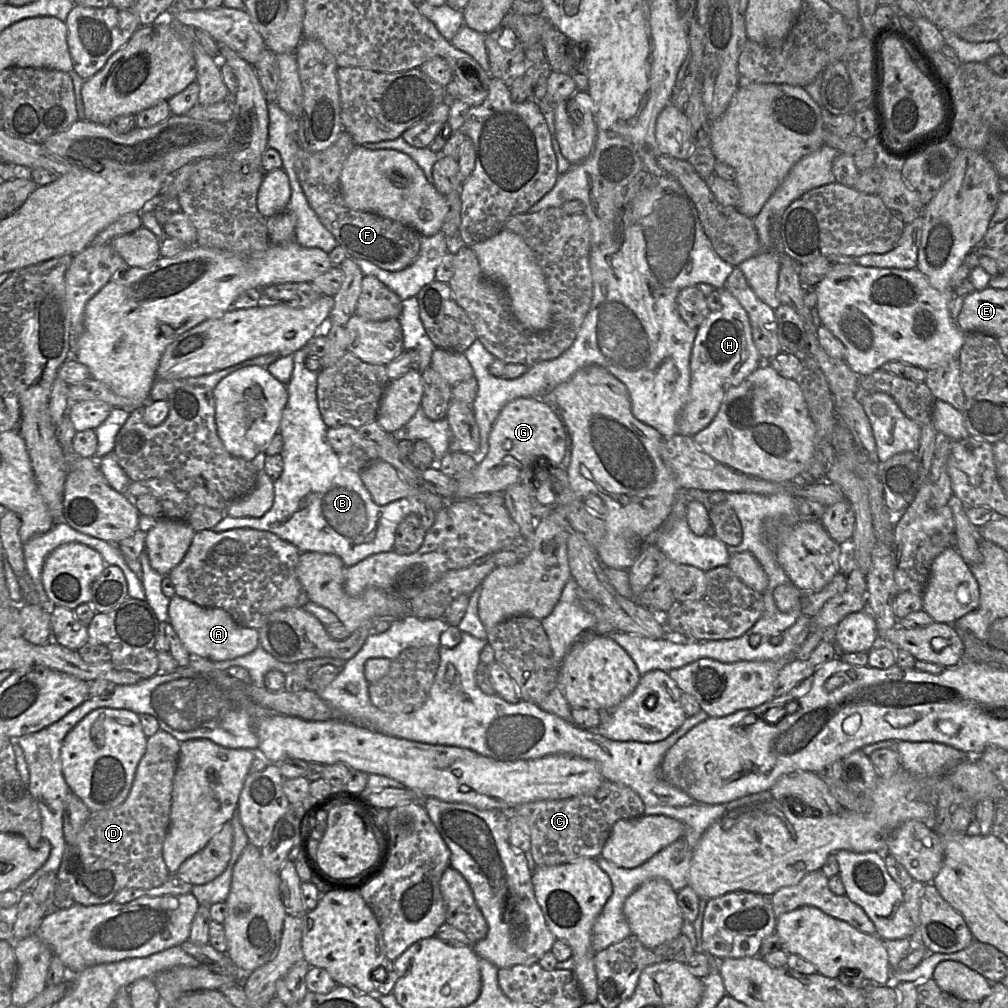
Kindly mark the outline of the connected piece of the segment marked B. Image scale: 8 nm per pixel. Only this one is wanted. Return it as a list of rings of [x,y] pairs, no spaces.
[[[307,347],[296,351],[293,355],[278,357],[268,367],[268,371],[287,386],[288,401],[282,413],[279,427],[284,444],[281,453],[284,468],[280,477],[274,481],[273,505],[263,516],[232,517],[225,513],[223,519],[212,528],[221,532],[233,528],[253,528],[272,532],[281,539],[292,543],[301,552],[313,551],[334,554],[340,557],[346,567],[351,567],[365,558],[380,552],[389,552],[394,548],[395,532],[399,523],[409,514],[423,515],[427,507],[415,497],[406,497],[392,501],[386,505],[377,505],[364,486],[360,473],[341,464],[326,433],[328,427],[324,423],[317,401],[318,372],[305,367],[305,359],[309,357]]]

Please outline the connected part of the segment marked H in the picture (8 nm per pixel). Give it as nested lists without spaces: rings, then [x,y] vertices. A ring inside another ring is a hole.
[[[724,288],[720,290],[721,309],[710,312],[697,329],[690,359],[688,401],[677,419],[677,434],[694,436],[707,427],[717,414],[727,391],[739,385],[763,360],[754,344],[747,312]]]

